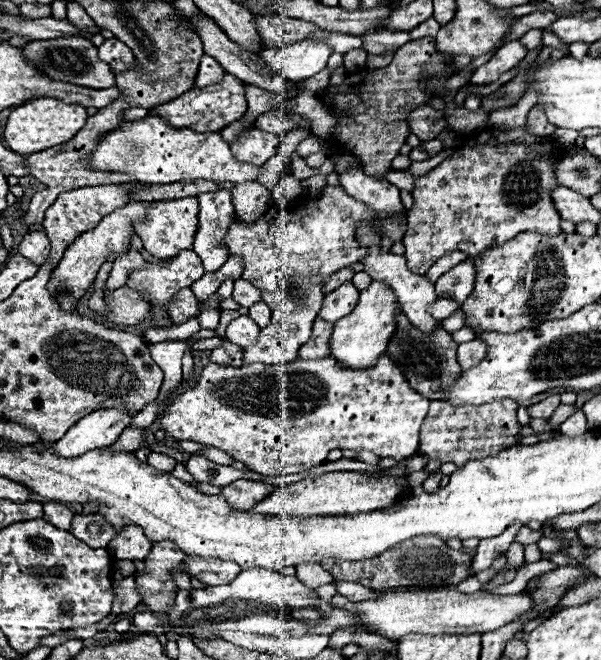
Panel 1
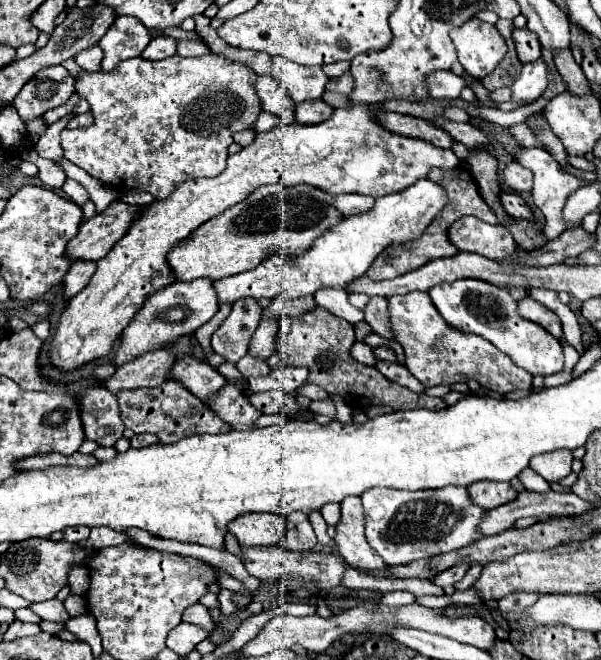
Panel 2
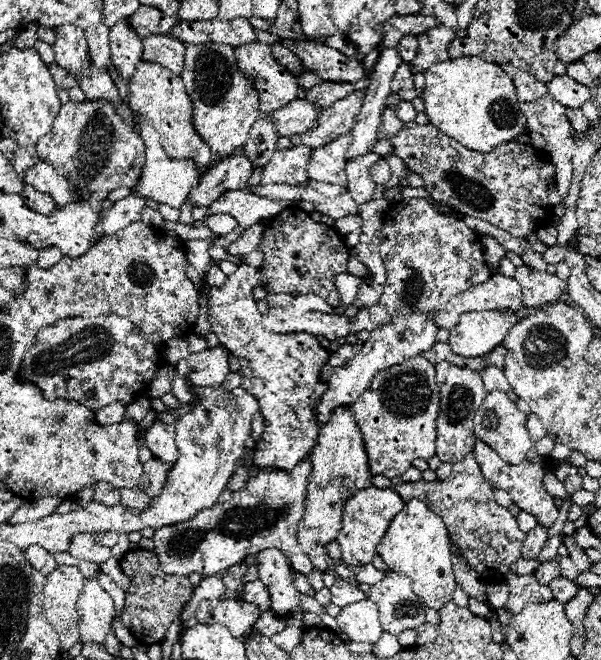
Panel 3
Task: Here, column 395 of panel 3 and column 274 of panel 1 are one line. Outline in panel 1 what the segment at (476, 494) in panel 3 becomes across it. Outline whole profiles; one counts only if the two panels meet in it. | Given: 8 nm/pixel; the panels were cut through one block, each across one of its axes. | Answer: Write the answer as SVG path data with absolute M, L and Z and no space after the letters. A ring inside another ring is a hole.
M242 478L224 486L220 496L224 496L228 506L232 506L234 510L250 510L256 502L264 500L266 494L272 494L272 490L276 490L276 486L268 486L262 482L252 482L252 480Z

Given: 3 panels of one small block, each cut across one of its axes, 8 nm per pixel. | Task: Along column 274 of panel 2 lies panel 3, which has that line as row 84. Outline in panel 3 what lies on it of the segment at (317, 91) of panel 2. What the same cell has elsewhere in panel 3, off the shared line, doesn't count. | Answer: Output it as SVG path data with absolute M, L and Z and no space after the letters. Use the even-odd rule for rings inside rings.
M56 63L48 65L48 68L58 88L68 88L68 86L78 86L80 84L78 80L74 80L64 68Z

